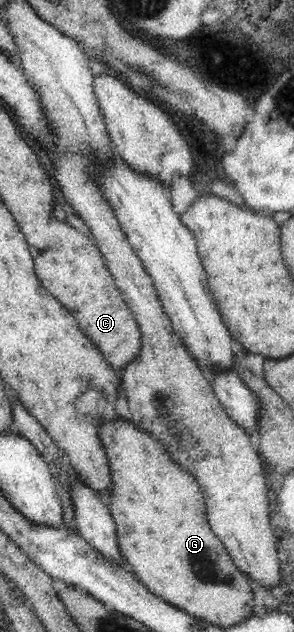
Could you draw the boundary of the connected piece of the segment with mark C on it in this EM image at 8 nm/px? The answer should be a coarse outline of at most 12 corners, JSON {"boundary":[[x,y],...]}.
{"boundary":[[52,216],[43,288],[114,370],[141,331],[99,248]]}

